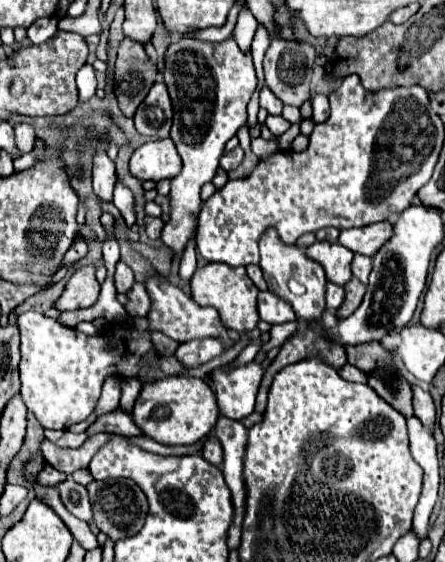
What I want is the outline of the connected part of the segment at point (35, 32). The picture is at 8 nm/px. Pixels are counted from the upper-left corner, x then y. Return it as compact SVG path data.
M56 17L38 19L38 21L28 29L28 39L30 39L32 45L42 45L42 43L46 43L56 31L58 31L58 19L56 19Z

